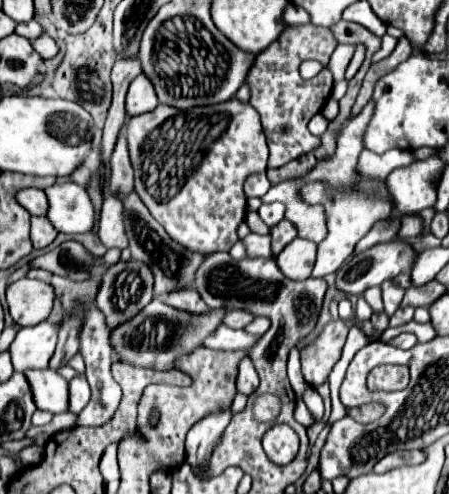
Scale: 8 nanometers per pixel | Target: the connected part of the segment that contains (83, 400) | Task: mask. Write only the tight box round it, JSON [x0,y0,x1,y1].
[69,374,89,414]

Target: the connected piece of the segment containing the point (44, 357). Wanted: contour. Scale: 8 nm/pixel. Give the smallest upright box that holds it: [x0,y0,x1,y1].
[9,322,57,372]

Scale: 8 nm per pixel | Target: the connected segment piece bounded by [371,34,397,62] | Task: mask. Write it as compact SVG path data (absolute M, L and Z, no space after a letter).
M383 36L381 38L381 48L377 50L377 54L373 54L373 58L371 58L371 62L379 62L379 60L383 60L383 58L387 58L393 50L395 50L395 44L397 44L397 38L393 38L393 36Z

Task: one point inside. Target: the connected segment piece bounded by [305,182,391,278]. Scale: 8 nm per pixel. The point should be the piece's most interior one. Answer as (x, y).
(350, 213)

